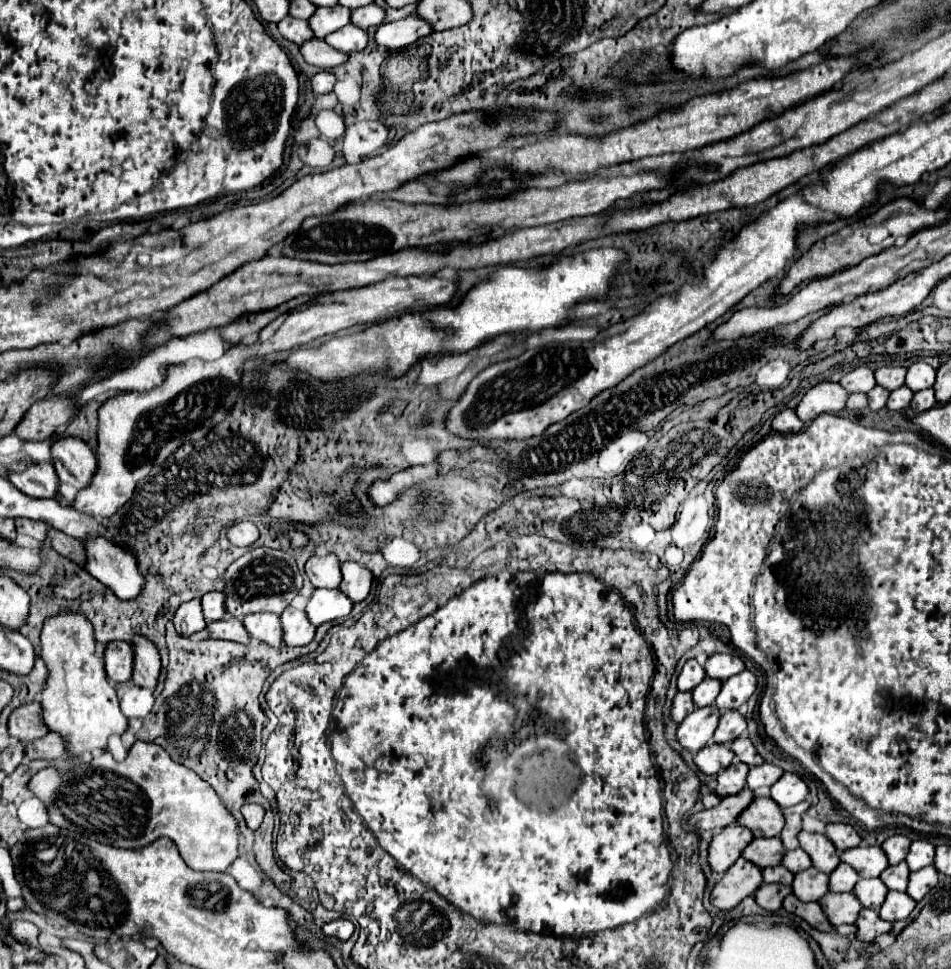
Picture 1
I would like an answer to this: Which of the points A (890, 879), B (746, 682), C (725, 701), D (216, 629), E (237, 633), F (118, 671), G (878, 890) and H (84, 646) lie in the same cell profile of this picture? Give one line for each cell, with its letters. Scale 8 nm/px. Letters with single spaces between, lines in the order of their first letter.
A
B C
D E
F
G
H

